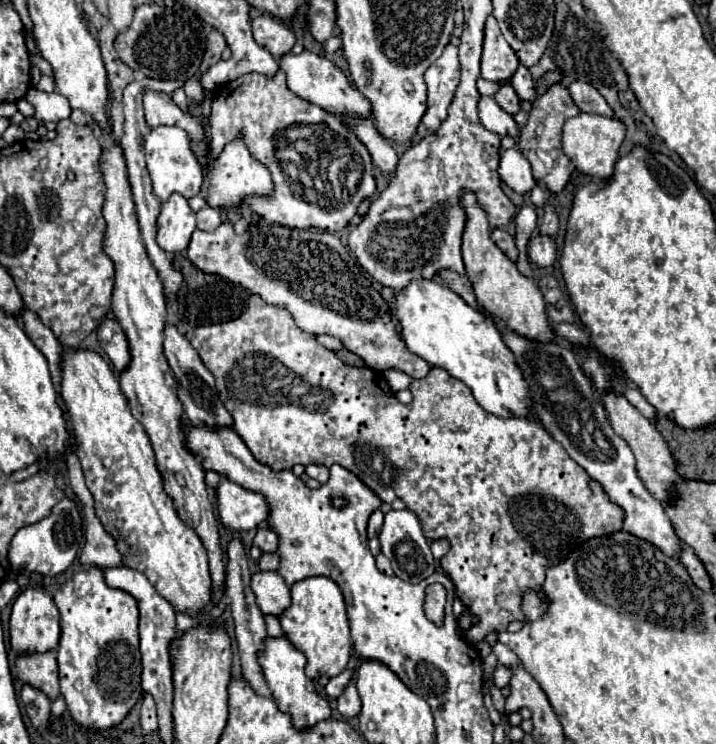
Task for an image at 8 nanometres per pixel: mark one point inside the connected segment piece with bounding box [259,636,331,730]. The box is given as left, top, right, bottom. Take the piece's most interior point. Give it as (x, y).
(293, 692)

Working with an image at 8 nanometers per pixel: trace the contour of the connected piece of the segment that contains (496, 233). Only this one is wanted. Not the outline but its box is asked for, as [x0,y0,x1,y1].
[491,228,517,262]

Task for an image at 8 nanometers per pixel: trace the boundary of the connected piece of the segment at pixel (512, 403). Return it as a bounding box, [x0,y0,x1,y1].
[395,278,531,418]

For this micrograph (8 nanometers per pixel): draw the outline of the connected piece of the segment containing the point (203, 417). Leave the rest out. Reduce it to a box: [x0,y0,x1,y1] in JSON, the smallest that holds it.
[163,324,233,426]

